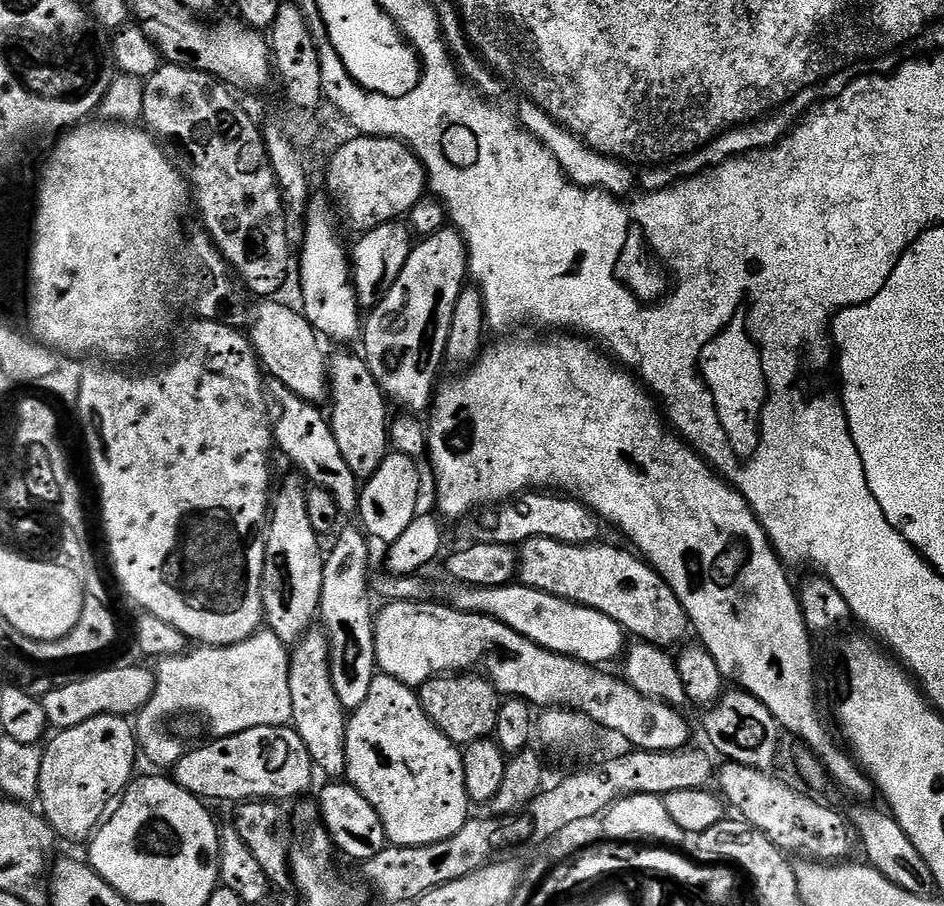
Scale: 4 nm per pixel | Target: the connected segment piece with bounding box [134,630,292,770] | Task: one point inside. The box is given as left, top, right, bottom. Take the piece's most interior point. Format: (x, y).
(233, 688)

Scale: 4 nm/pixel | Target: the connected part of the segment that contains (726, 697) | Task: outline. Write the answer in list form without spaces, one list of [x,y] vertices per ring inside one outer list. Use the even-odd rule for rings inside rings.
[[[743,690],[725,691],[715,704],[707,709],[704,716],[704,732],[712,743],[713,753],[721,752],[725,761],[762,768],[765,770],[775,769],[776,755],[780,752],[780,736],[782,729],[776,723],[774,714],[758,702],[749,692]]]

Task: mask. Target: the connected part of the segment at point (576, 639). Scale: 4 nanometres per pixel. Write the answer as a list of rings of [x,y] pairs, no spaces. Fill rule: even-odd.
[[[519,582],[493,588],[471,588],[468,584],[456,584],[449,590],[446,600],[460,612],[477,612],[480,616],[494,618],[548,652],[580,660],[584,664],[608,666],[611,660],[619,661],[626,652],[626,633],[623,626],[614,622],[614,618]]]

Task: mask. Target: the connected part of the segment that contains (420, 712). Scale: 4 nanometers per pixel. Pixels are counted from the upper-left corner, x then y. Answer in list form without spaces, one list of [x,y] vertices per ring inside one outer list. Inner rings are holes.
[[[376,674],[366,700],[357,708],[351,709],[344,725],[344,745],[346,746],[346,780],[357,788],[374,806],[382,818],[388,844],[402,846],[426,846],[442,842],[458,830],[470,818],[470,801],[464,777],[464,758],[461,749],[453,744],[438,726],[424,712],[419,695],[402,682],[383,674]]]

